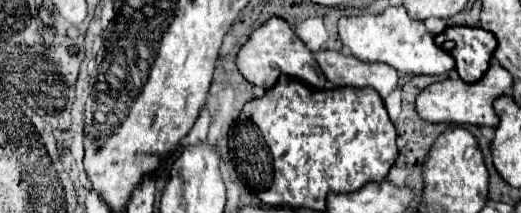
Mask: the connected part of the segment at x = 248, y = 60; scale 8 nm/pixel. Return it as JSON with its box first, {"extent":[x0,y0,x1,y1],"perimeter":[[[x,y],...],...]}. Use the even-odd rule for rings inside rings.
{"extent":[236,17,326,89],"perimeter":[[[280,17],[268,19],[250,35],[250,39],[240,47],[236,55],[236,67],[252,85],[258,85],[264,89],[270,89],[280,77],[280,73],[296,77],[316,89],[324,89],[324,83],[326,83],[326,77],[320,73],[316,61],[312,59],[312,51],[298,39],[294,29]]]}

